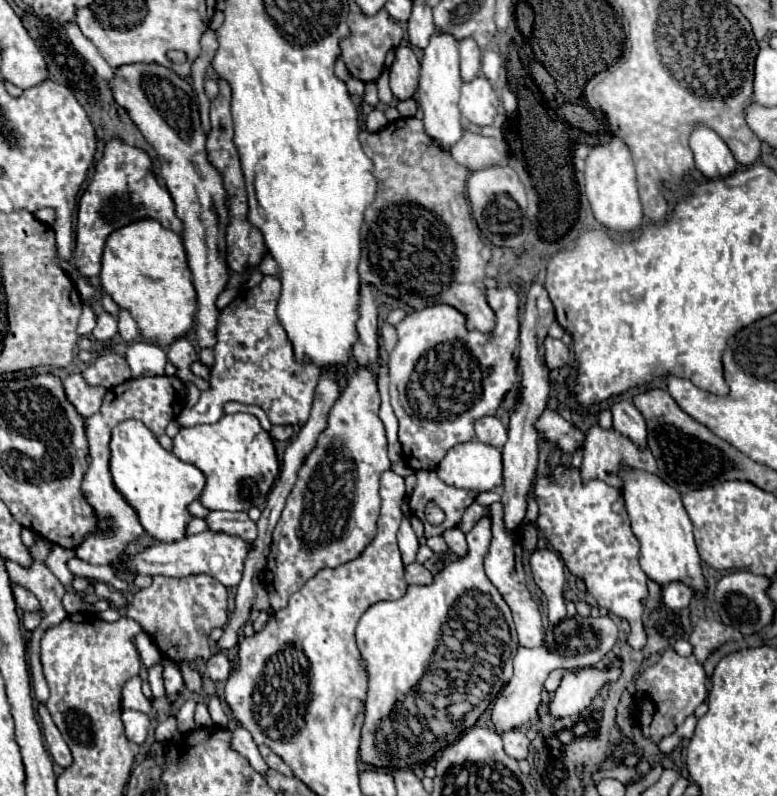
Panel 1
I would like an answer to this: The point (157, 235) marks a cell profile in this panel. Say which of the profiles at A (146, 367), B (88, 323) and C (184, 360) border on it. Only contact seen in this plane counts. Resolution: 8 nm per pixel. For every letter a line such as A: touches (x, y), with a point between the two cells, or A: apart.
A: touches (153, 343)
B: apart
C: touches (176, 338)

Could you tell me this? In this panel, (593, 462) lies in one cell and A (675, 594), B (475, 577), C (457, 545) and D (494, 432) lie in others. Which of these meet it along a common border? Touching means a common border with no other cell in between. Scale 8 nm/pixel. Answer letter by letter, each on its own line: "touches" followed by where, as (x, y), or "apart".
A: apart
B: apart
C: apart
D: apart

